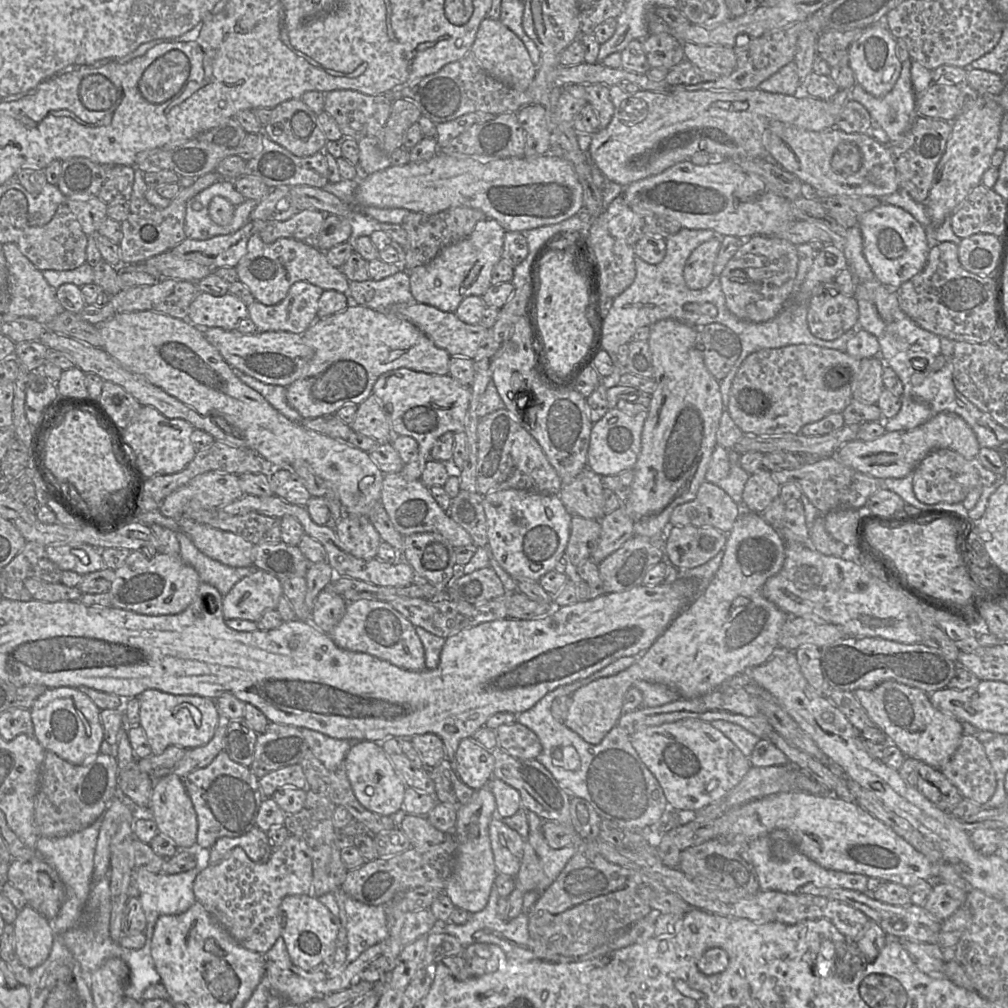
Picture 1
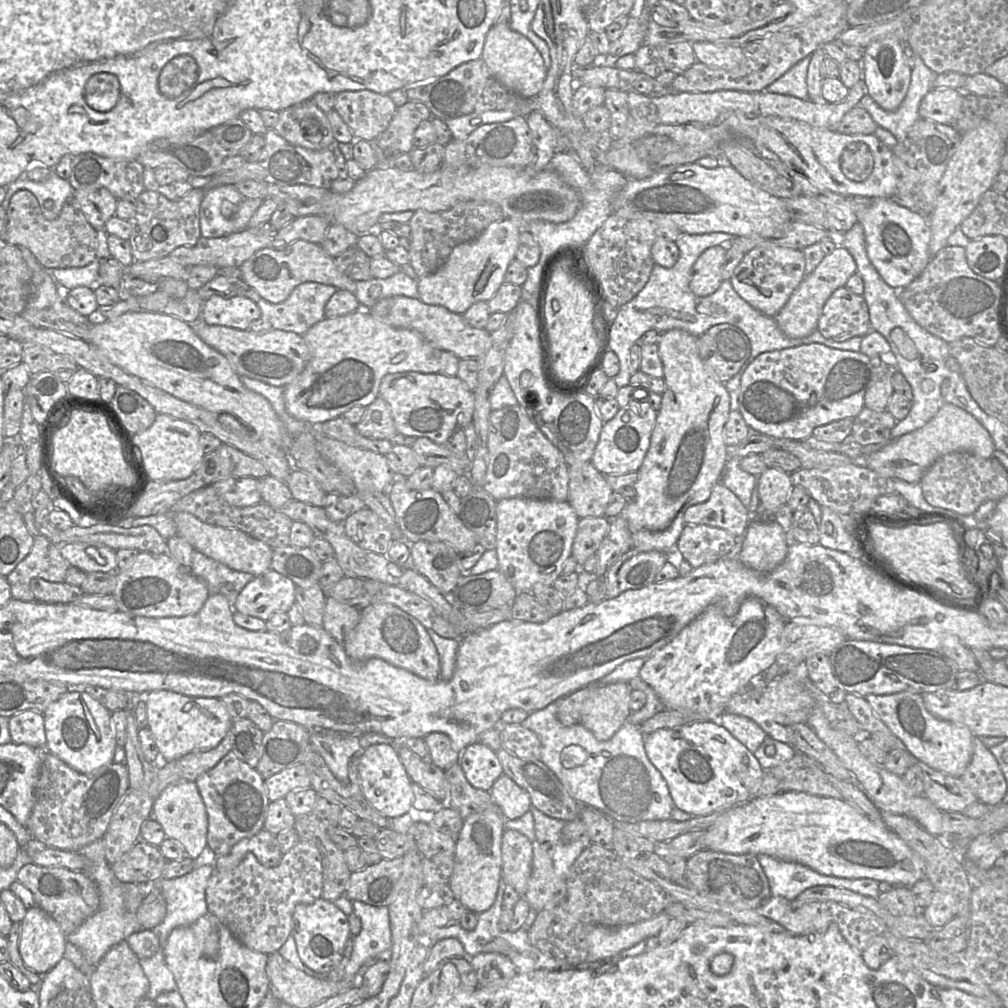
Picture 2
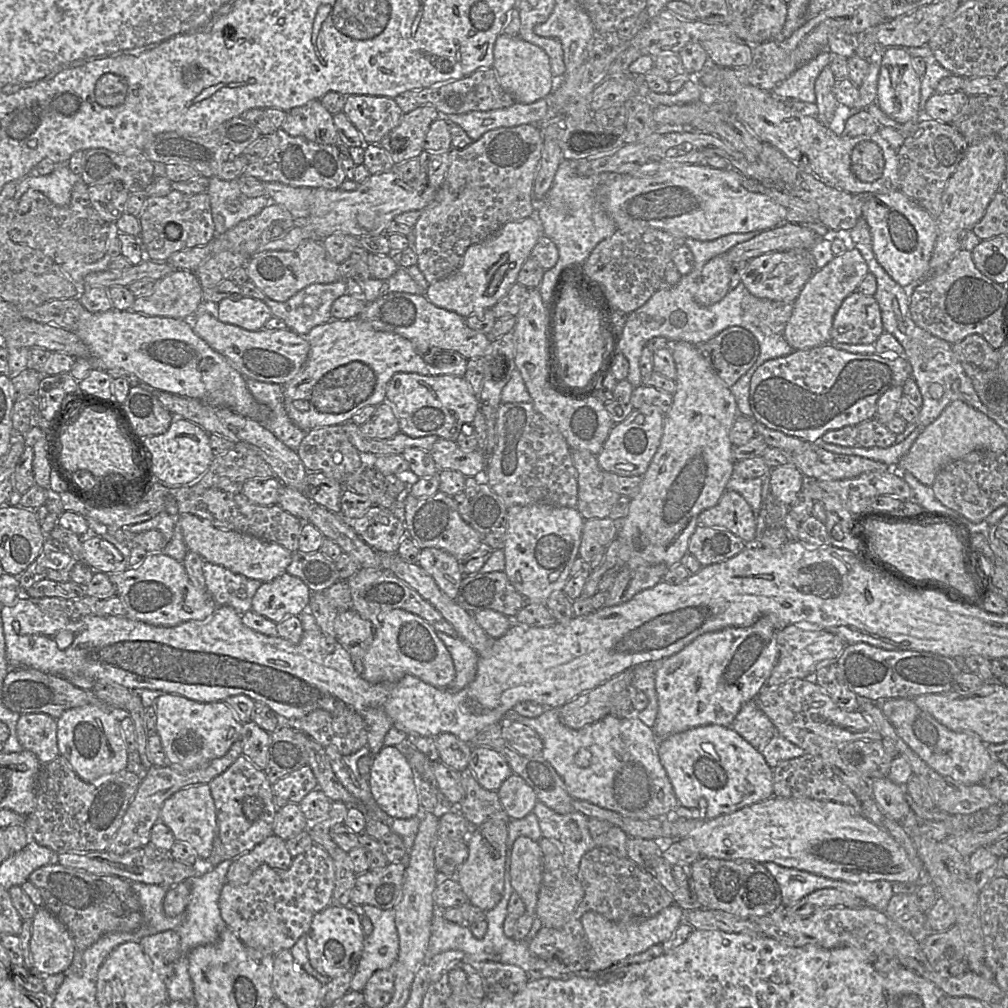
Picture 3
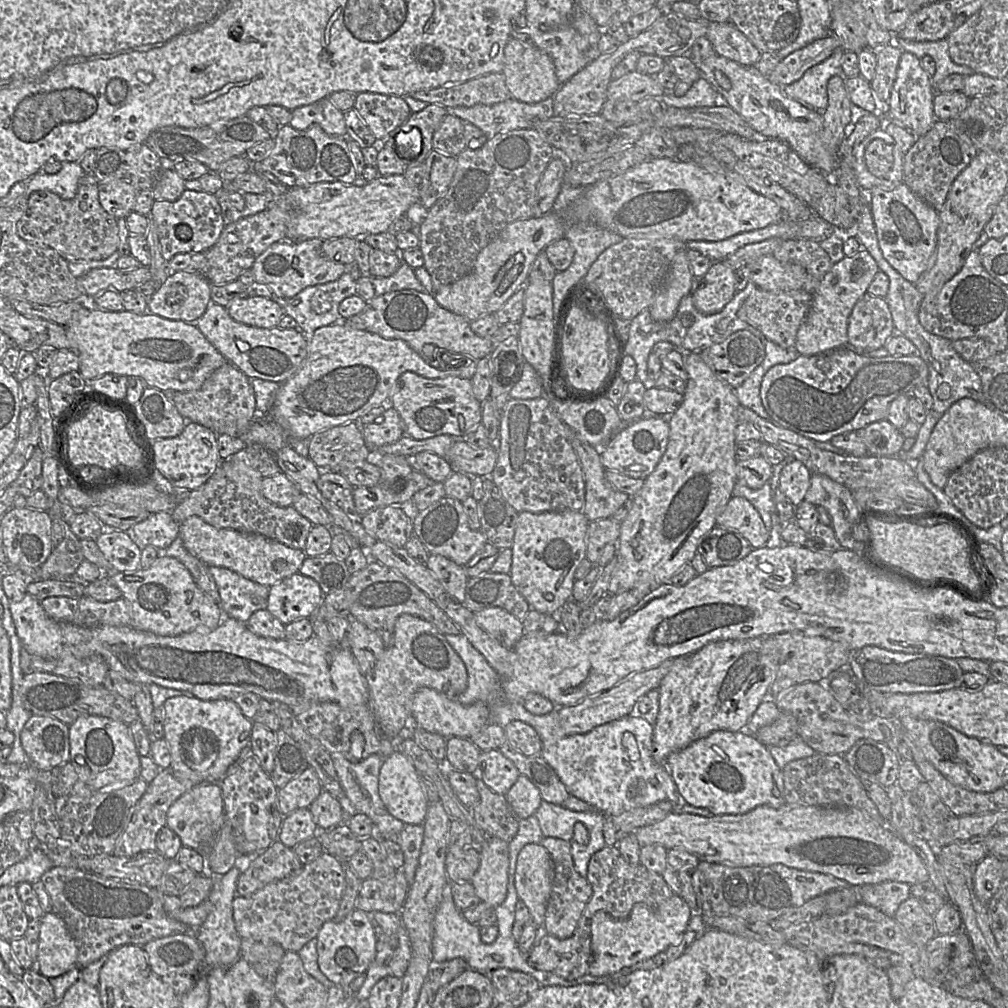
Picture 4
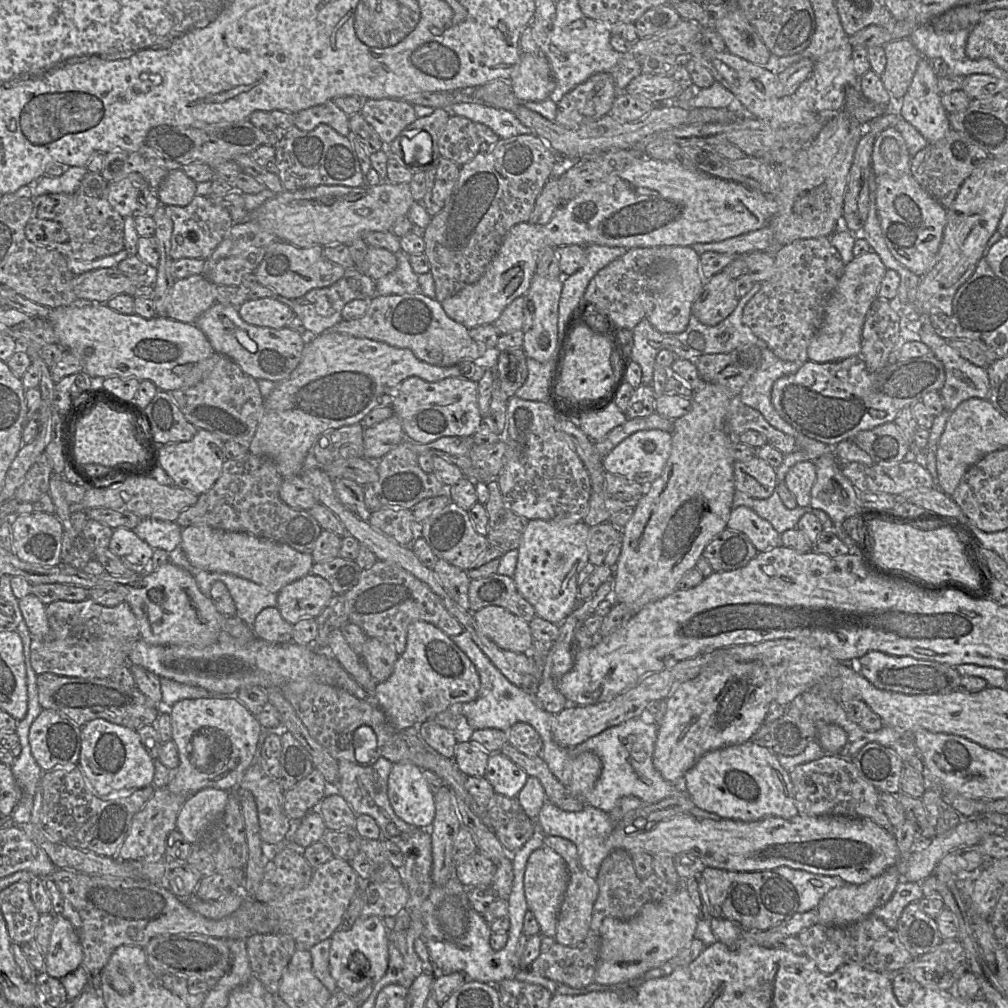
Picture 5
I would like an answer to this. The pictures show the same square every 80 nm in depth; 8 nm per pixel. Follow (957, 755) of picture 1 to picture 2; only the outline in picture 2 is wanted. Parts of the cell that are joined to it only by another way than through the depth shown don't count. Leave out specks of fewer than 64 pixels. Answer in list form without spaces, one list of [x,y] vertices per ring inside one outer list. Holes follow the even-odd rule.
[[[974,736],[974,751],[970,763],[959,777],[977,797],[978,801],[995,807],[1000,804],[1007,790],[1007,783],[995,757]]]

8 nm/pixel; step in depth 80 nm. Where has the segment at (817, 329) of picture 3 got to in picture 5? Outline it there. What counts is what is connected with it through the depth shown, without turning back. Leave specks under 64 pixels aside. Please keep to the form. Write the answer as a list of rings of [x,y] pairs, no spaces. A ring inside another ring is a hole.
[[[873,252],[856,256],[845,265],[843,275],[827,302],[823,323],[808,346],[809,360],[825,363],[860,355],[866,314],[877,298],[886,271],[879,255]]]

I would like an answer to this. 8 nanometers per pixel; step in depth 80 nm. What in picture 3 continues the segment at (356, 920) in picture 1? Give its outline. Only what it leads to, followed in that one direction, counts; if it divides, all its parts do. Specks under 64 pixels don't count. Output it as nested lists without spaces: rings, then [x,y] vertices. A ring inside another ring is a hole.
[[[362,905],[361,907],[371,920],[373,931],[365,937],[363,952],[350,983],[351,989],[359,992],[363,991],[367,981],[375,971],[391,969],[399,953],[399,936],[395,925],[394,910],[383,910],[370,905]]]

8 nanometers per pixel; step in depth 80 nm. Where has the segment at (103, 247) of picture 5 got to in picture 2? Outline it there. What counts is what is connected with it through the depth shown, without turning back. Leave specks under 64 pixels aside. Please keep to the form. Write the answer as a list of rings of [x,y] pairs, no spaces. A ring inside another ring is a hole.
[[[19,190],[17,191],[11,198],[9,202],[9,206],[7,208],[7,217],[6,217],[6,225],[3,229],[3,240],[6,241],[6,243],[14,245],[16,247],[26,247],[36,258],[36,260],[40,263],[41,266],[43,266],[45,269],[52,270],[52,269],[57,269],[57,268],[72,268],[72,267],[83,267],[91,262],[93,262],[96,259],[96,250],[98,246],[98,240],[97,240],[97,232],[96,230],[87,220],[86,216],[82,212],[78,202],[74,198],[74,191],[72,196],[65,202],[63,205],[63,208],[58,215],[57,218],[53,220],[47,220],[41,211],[39,201],[35,197],[35,195],[27,190]]]

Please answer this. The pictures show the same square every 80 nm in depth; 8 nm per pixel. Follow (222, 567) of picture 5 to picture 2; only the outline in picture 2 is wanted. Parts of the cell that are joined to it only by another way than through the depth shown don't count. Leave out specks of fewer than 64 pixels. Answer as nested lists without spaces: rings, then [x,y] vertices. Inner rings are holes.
[[[172,512],[177,535],[195,550],[241,572],[259,576],[270,570],[273,548],[236,528],[224,528],[207,524],[188,512]]]

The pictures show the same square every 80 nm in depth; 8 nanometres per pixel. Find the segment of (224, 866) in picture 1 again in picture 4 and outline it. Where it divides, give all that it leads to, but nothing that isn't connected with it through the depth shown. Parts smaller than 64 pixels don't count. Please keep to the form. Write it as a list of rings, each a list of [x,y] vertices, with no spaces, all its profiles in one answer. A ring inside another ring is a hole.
[[[324,851],[314,861],[304,864],[299,873],[270,883],[249,896],[236,895],[232,902],[236,930],[242,939],[273,942],[281,945],[285,951],[298,952],[307,942],[316,938],[324,923],[336,917],[345,886],[346,879],[342,862]]]

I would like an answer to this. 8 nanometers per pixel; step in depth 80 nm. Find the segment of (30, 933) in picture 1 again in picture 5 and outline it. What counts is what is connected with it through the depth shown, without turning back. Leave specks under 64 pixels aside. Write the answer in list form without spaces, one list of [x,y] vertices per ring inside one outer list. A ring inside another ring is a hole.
[[[60,913],[55,914],[43,971],[61,979],[79,968],[82,960],[83,949],[74,926]]]

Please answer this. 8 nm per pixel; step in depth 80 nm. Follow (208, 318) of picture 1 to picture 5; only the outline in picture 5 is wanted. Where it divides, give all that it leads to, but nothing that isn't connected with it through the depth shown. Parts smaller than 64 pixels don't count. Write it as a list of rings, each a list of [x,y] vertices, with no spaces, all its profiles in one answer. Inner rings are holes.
[[[273,298],[246,300],[238,306],[240,317],[248,324],[284,328],[296,316],[292,309]]]

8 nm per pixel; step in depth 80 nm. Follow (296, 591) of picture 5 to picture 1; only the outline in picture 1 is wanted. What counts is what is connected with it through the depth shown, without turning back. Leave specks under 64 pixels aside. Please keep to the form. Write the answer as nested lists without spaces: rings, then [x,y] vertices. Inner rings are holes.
[[[257,569],[238,581],[223,597],[224,618],[257,622],[265,611],[276,609],[282,595],[280,579]]]

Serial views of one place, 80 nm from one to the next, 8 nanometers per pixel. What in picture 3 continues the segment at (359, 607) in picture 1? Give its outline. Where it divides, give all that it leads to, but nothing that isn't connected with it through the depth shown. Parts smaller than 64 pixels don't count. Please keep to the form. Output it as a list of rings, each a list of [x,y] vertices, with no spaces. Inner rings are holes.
[[[394,609],[389,611],[374,628],[371,646],[362,659],[354,659],[359,675],[370,683],[396,682],[406,675],[419,678],[439,689],[447,689],[455,679],[455,667],[437,631],[413,613]]]

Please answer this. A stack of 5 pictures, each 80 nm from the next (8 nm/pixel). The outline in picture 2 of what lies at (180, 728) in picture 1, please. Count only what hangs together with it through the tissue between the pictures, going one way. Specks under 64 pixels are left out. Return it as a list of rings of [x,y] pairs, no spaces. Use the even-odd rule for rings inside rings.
[[[157,690],[147,693],[145,704],[147,728],[154,736],[159,753],[167,762],[192,752],[217,747],[229,733],[234,721],[223,702],[217,698],[190,697]]]

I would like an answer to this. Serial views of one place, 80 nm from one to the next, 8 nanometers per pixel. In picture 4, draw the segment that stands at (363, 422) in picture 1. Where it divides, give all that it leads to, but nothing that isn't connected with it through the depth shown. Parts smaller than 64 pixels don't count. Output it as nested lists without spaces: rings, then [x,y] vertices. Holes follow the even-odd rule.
[[[390,405],[373,422],[362,426],[365,442],[370,449],[393,443],[404,435],[404,426],[398,412]]]

